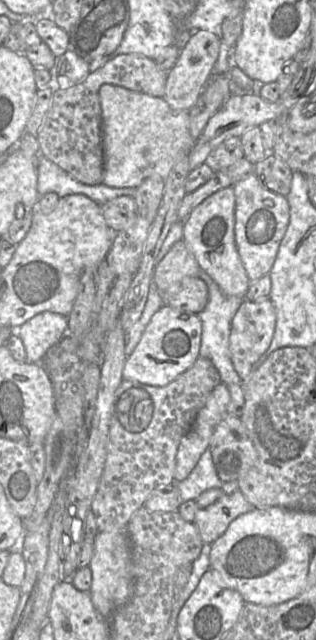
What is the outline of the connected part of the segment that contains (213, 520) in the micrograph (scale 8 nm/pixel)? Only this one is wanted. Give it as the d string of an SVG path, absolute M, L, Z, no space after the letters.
M209 489L195 499L196 510L193 524L199 537L206 544L213 543L238 516L254 507L237 490L226 494L221 489Z

